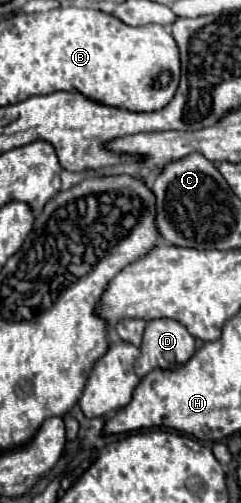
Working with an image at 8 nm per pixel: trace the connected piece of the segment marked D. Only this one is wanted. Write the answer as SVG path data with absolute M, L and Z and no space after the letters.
M153 319L145 327L141 355L135 361L135 373L145 377L155 367L185 363L195 351L195 339L175 319Z

